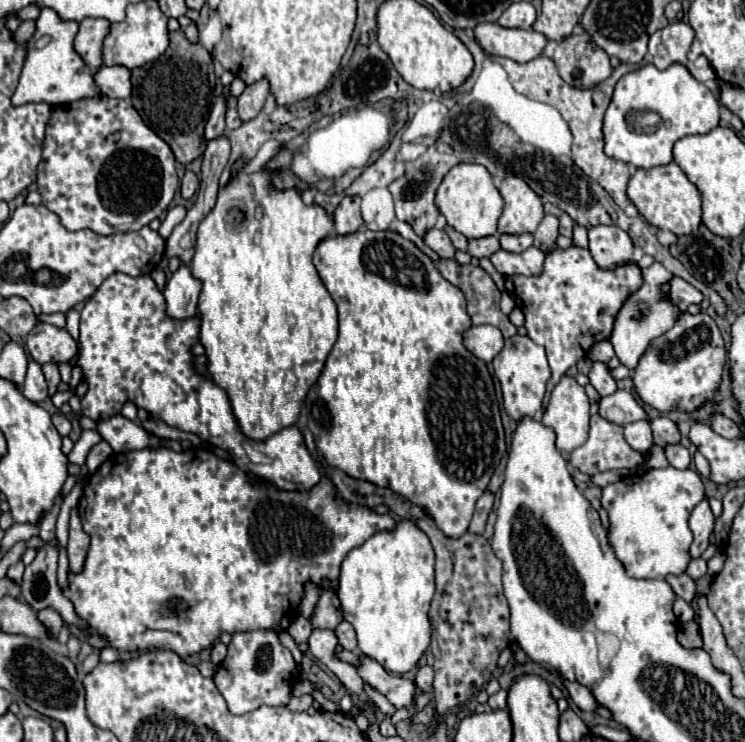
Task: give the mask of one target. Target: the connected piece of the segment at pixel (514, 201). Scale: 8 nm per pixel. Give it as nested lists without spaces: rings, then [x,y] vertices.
[[[507,176],[499,184],[499,192],[505,200],[505,208],[499,218],[499,234],[535,232],[545,214],[541,198],[529,188],[529,184],[517,176]]]

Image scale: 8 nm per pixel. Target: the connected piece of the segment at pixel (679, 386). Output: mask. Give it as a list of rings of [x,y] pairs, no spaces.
[[[681,312],[671,330],[651,340],[633,370],[633,384],[643,404],[659,412],[695,412],[707,402],[713,404],[727,364],[727,350],[721,332],[707,312]]]

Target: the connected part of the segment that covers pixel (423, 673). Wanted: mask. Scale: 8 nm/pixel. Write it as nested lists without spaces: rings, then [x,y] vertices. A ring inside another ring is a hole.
[[[421,666],[415,674],[415,684],[419,690],[429,692],[433,688],[433,668],[431,666]]]

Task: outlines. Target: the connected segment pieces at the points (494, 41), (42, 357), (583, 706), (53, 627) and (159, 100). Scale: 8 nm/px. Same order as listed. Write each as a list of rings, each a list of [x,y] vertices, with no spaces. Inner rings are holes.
[[[495,22],[477,24],[473,34],[485,54],[505,56],[515,62],[529,62],[537,58],[547,44],[547,38],[541,38],[535,30],[513,30]]]
[[[37,324],[27,334],[27,350],[39,364],[45,362],[69,362],[77,354],[77,342],[71,338],[67,328],[53,324]]]
[[[565,682],[565,686],[569,690],[571,700],[577,704],[579,710],[583,710],[583,712],[595,712],[599,708],[599,702],[595,700],[595,696],[591,694],[589,688],[585,688],[585,686],[577,684],[577,682]]]
[[[53,608],[39,610],[39,618],[41,618],[41,622],[45,622],[45,626],[49,626],[49,630],[51,630],[53,636],[59,634],[59,628],[63,626],[63,618]]]
[[[183,30],[169,32],[169,48],[149,66],[161,68],[133,68],[131,82],[133,94],[131,104],[141,114],[143,122],[163,138],[173,150],[177,162],[189,164],[205,152],[205,122],[215,102],[215,72],[211,54],[201,46],[201,42],[189,42]]]

